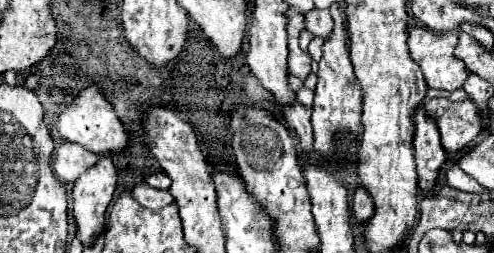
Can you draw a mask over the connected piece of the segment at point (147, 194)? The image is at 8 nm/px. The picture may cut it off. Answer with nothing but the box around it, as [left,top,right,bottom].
[133,183,173,209]

